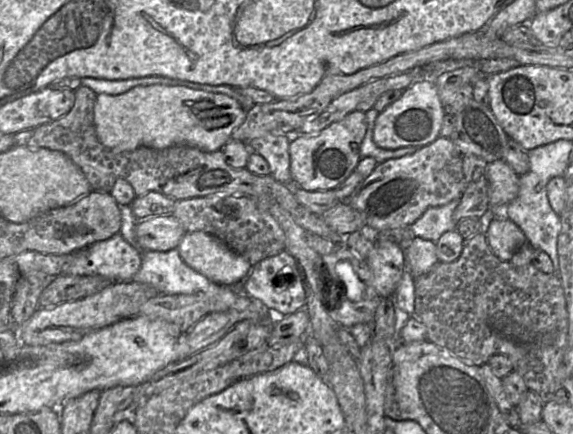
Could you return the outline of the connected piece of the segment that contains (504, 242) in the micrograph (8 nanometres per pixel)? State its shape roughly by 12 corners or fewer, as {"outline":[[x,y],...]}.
{"outline":[[496,217],[486,237],[507,262],[527,242],[512,220]]}

